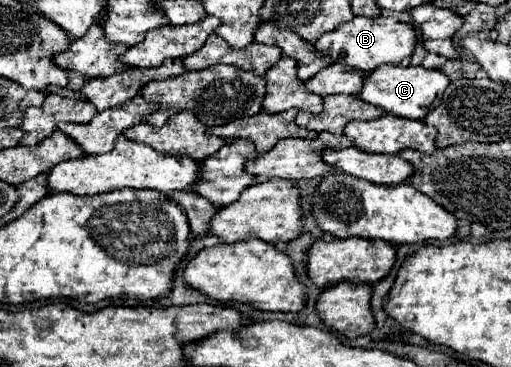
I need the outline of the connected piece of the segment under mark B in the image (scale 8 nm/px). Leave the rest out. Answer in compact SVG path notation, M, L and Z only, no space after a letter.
M353 17L351 21L339 25L337 29L325 33L323 37L319 37L319 41L313 45L317 53L321 55L329 55L333 63L341 63L359 71L373 71L375 67L383 65L383 63L391 63L391 65L399 65L405 57L409 57L415 49L417 43L417 33L411 25L407 23L399 23L391 17Z

